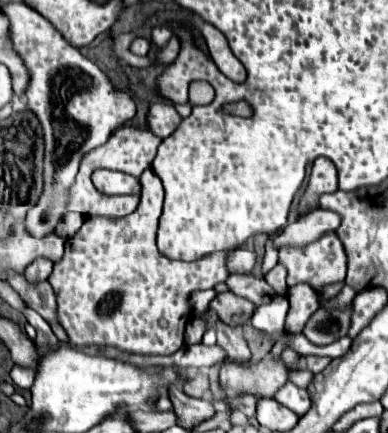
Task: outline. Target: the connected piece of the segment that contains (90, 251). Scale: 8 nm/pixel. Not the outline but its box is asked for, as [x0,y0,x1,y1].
[48,168,228,356]

